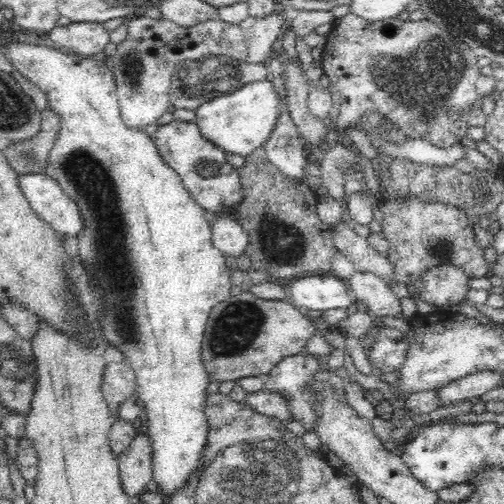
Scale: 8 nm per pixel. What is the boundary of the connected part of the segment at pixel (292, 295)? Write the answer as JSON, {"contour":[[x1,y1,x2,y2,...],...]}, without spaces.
{"contour":[[333,275,294,280,289,290,287,301,296,309,323,312,334,308,353,309,346,284]]}

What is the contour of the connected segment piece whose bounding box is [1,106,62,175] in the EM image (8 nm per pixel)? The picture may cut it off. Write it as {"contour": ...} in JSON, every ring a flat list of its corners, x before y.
{"contour":[[48,106,41,113,41,131,36,136,24,142,13,143,1,151,6,162,19,175,44,173,48,154,60,134,60,115]]}

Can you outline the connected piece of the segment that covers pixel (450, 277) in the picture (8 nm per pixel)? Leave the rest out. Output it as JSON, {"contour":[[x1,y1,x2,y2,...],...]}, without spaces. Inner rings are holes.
{"contour":[[442,263,423,271,406,286,410,296,418,295,429,305,444,310,465,301,470,279,460,267]]}

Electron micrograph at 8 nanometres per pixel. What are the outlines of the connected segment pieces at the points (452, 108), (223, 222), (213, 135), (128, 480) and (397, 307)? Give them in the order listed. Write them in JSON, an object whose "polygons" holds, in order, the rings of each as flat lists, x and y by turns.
{"polygons":[[[348,13,344,17,336,19,333,23,331,31,327,36,327,41,323,47,323,57,321,58,321,69,331,82,331,87,338,91,340,95,341,104,340,111,336,118,335,124,340,128,348,128,358,122,358,119,369,112,381,113,383,117,389,122,389,124,395,125,398,128,402,128,402,131,406,133,408,139,428,139,430,143,434,143,439,147,452,146,453,144,460,143,460,140,464,137,468,137,466,129,469,124,469,116,471,115,471,109,479,98,477,93,477,80,480,76,480,66,478,65,479,56,460,38,454,36,452,33,446,31,446,29,438,27,434,21,430,19,422,19,418,21,402,21,398,17,389,18,386,20,379,20,376,22,365,21,362,17,355,14]],[[226,213,216,215,212,220,211,241,214,248,226,257,239,257,249,243,249,233,238,220,228,218]],[[266,79,262,82,242,85,241,88,234,90,234,92,227,92,198,106,194,110,196,111,196,120,194,120,194,123,201,128,202,136,205,136,210,142,218,145,222,150,246,157,252,154,257,148,262,147,266,140,269,139,274,126,276,126,278,116,280,116,280,107,281,99,277,94,276,87,274,87,274,83]],[[140,429,130,447,117,457,123,491,130,497,138,497,148,489,153,476,148,431]],[[354,271,348,280,352,291,376,319,402,313,400,299,379,276,371,272]]]}

